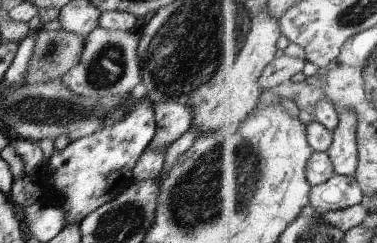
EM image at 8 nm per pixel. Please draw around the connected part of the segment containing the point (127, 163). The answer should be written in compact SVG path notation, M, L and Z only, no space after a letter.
M145 96L142 97L141 102L127 110L119 122L70 142L63 150L53 151L45 161L45 166L51 170L49 184L59 194L61 202L57 207L65 212L66 224L81 222L85 216L115 198L131 183L133 166L155 134L151 106Z

